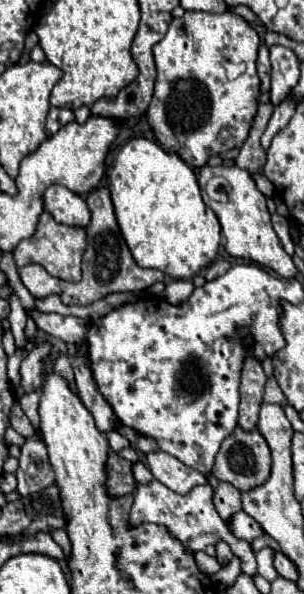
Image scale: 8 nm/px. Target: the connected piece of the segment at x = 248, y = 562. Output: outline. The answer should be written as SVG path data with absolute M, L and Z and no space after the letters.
M150 481L148 485L138 485L138 489L136 489L134 505L132 505L132 511L130 511L130 523L140 525L140 523L150 521L150 523L166 525L170 535L180 539L192 553L202 551L208 545L216 545L220 539L224 539L232 547L232 553L236 553L240 557L242 573L246 573L250 577L256 577L256 573L258 573L256 571L256 557L250 549L250 543L242 541L242 539L236 539L230 533L228 525L220 519L216 507L212 503L212 497L214 497L214 489L212 489L210 483L196 485L186 495L180 495L180 493L174 493L172 489L168 489L166 485L162 485L160 481Z

